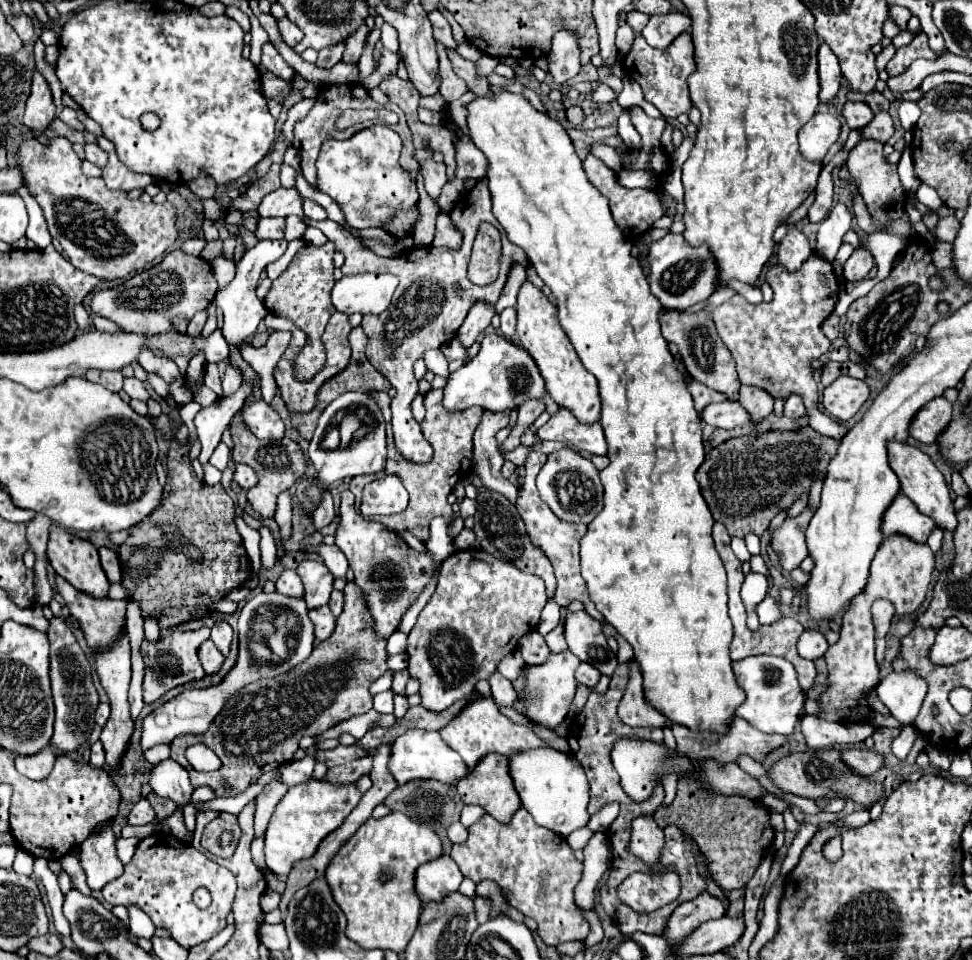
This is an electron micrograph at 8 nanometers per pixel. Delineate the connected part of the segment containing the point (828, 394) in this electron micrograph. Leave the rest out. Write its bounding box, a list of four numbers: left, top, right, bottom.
[821,376,869,422]

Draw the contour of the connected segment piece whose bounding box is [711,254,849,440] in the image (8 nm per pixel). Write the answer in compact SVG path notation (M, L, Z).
M811 254L799 272L783 272L783 268L771 266L765 274L765 280L773 288L771 302L753 306L741 294L735 294L725 304L717 306L711 314L719 336L733 354L739 380L741 384L765 388L773 396L781 394L783 400L787 399L787 394L799 392L807 410L809 426L823 436L841 440L849 428L817 408L818 387L809 368L809 362L823 356L831 346L831 342L821 332L821 324L833 312L833 306L837 302L839 288L833 268L821 256Z

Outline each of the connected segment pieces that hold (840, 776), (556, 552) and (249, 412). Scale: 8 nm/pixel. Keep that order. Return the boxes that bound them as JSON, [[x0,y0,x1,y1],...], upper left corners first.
[[767,750,883,806],[517,452,603,620],[243,400,285,440]]

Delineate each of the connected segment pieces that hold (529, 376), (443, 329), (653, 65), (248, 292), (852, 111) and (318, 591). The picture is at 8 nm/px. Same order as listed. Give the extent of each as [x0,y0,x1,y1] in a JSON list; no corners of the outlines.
[[443,334,559,414],[305,180,527,464],[623,10,695,120],[213,240,287,346],[843,100,871,128],[297,560,333,608]]

